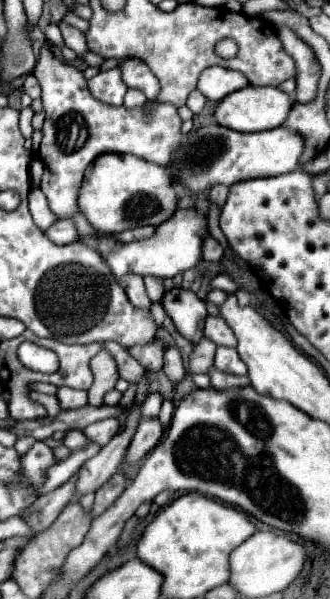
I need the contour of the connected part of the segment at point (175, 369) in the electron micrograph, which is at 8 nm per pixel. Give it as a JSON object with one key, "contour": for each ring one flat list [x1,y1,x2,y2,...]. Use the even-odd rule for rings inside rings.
{"contour":[[169,346,165,350,165,366,163,366,163,372,173,382,181,382,185,378,185,368,183,368,181,354,179,354,179,348,177,346]]}

